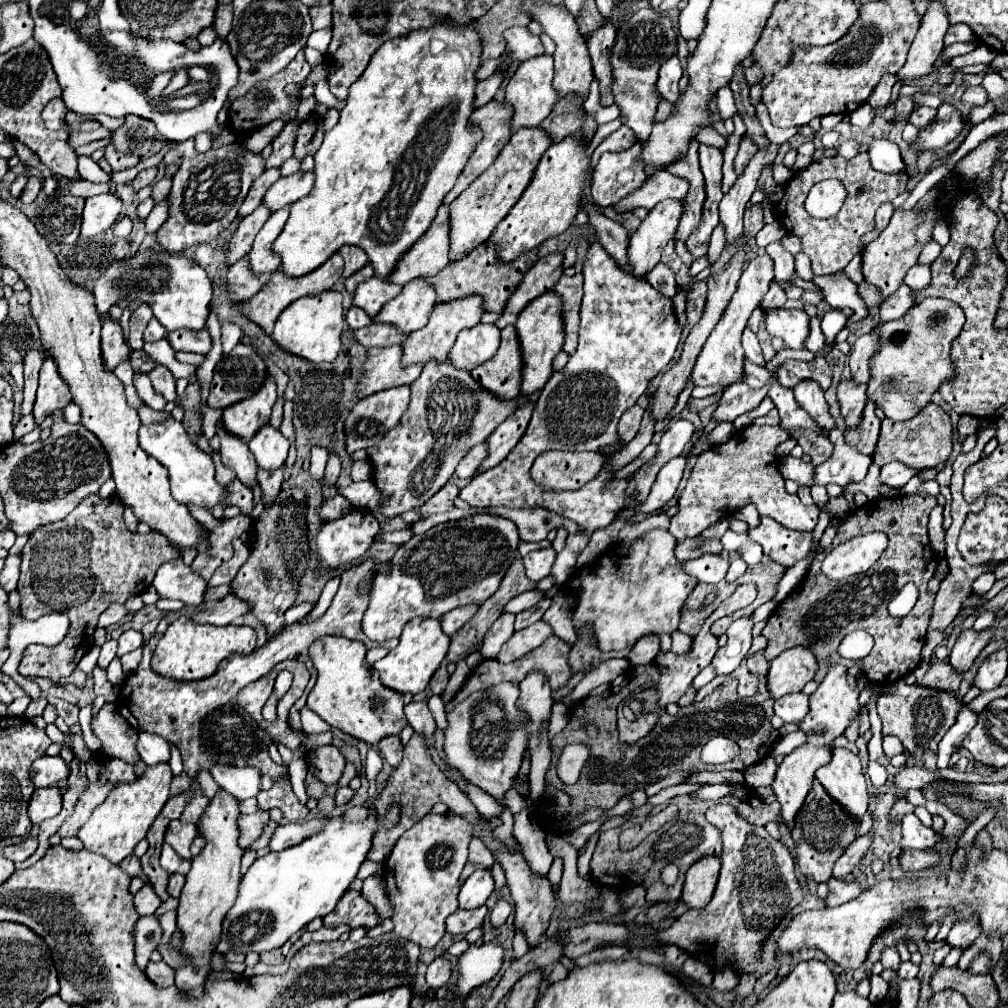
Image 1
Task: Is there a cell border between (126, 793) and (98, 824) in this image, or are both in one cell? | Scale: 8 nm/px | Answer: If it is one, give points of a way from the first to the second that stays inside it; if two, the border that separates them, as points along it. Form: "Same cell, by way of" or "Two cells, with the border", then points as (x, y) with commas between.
Same cell, by way of (101, 820)

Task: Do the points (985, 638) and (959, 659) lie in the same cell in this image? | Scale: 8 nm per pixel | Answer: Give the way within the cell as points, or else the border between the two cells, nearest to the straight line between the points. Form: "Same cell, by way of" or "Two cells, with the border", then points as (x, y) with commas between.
Same cell, by way of (961, 661)

